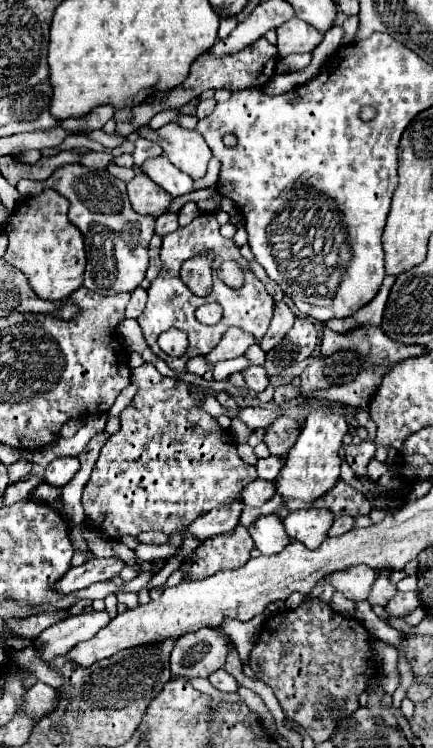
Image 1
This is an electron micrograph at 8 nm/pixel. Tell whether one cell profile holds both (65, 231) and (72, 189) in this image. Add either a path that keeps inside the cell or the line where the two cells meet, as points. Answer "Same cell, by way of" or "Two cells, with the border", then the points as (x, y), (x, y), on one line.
Two cells, with the border (52, 189), (55, 189), (62, 197), (69, 201), (68, 219), (72, 222), (72, 225), (75, 225), (80, 230), (84, 240), (87, 263), (83, 286)

